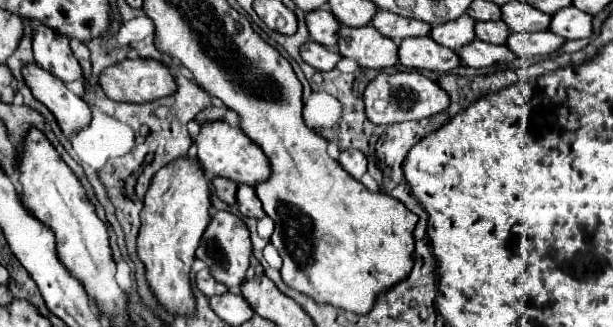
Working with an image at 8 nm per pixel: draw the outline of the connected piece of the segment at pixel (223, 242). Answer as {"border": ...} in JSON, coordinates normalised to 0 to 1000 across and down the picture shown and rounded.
{"border":[[[349,645],[346,676],[336,694],[326,731],[326,755],[320,768],[320,786],[339,810],[349,853],[365,865],[369,878],[392,872],[401,853],[401,823],[408,817],[408,774],[411,774],[411,743],[398,676],[375,645]]]}

